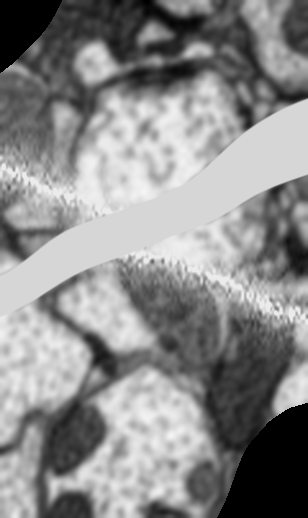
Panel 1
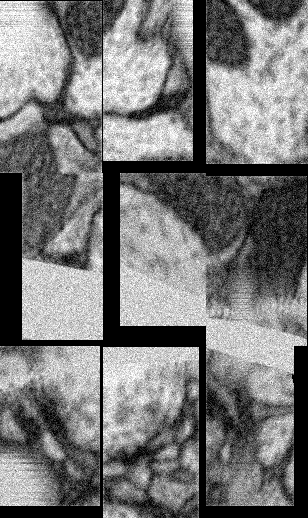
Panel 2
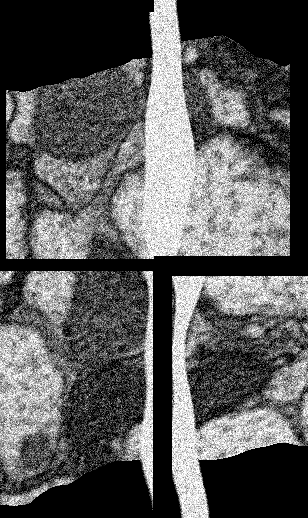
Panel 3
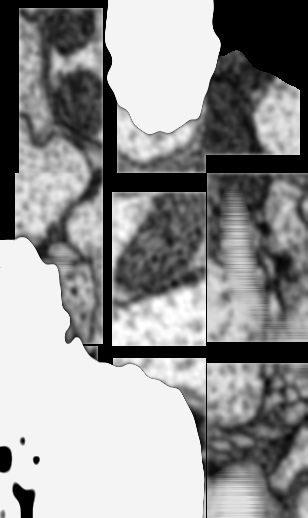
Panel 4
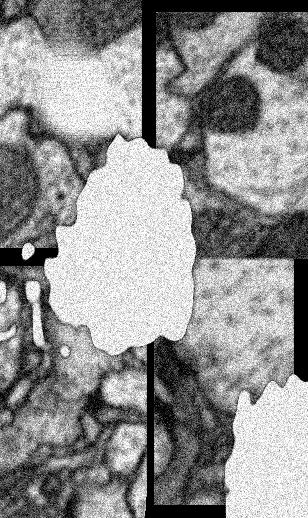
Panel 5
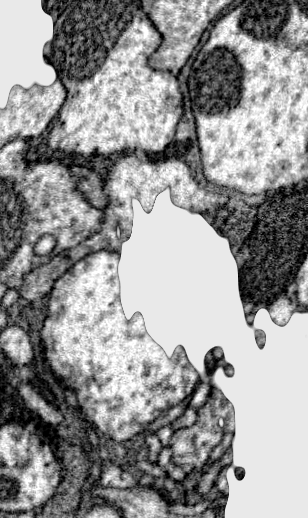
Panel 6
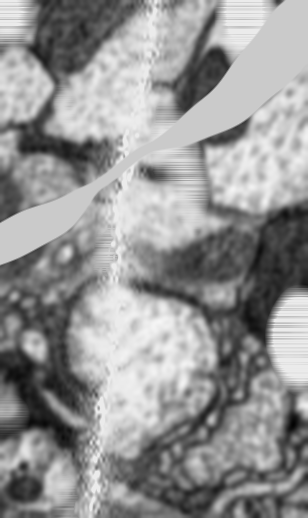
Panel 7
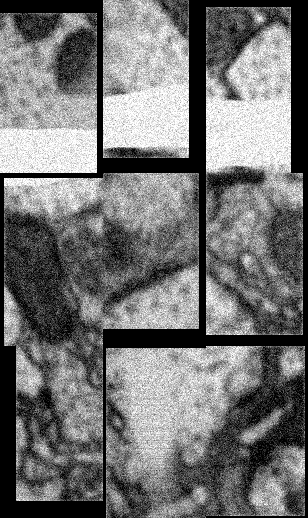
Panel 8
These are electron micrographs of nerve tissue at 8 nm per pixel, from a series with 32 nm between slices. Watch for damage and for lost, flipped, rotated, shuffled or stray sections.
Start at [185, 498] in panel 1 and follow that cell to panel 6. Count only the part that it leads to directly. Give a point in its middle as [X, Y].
[256, 84]

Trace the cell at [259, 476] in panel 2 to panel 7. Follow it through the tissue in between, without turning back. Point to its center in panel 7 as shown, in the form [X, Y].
[306, 493]

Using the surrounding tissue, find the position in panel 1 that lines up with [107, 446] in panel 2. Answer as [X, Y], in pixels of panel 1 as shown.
[227, 107]

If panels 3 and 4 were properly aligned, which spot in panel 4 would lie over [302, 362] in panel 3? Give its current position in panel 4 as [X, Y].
[277, 232]

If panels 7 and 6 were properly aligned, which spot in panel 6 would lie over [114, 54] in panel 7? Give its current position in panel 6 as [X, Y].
[121, 64]

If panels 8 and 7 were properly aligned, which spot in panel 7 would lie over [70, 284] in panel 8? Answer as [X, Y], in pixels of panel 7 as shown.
[246, 276]

